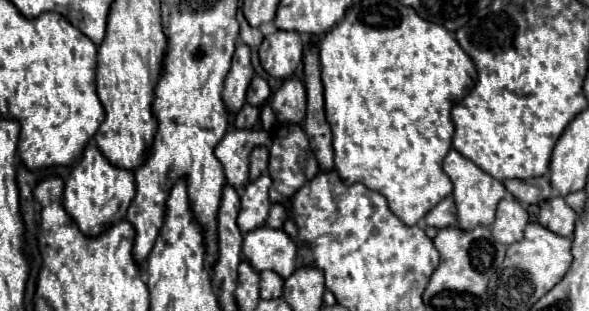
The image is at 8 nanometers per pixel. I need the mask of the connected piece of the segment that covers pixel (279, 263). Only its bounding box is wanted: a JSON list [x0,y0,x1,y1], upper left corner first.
[243,226,297,278]

